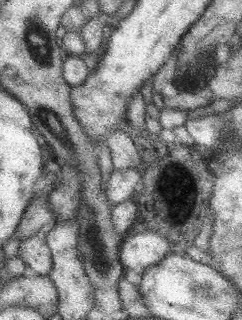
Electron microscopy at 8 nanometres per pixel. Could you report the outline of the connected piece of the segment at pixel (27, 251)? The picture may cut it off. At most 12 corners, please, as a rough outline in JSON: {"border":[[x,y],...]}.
{"border":[[22,239],[18,256],[30,273],[48,276],[52,253],[45,239]]}

